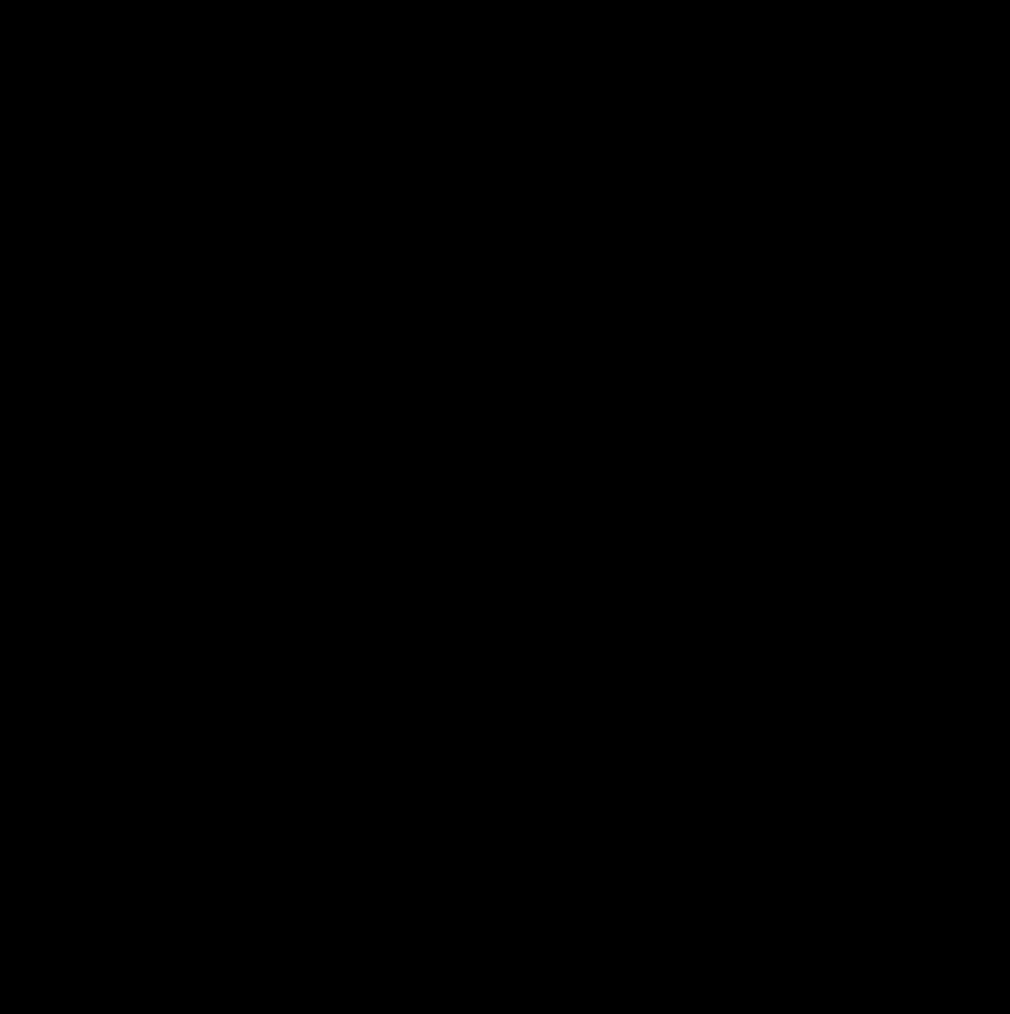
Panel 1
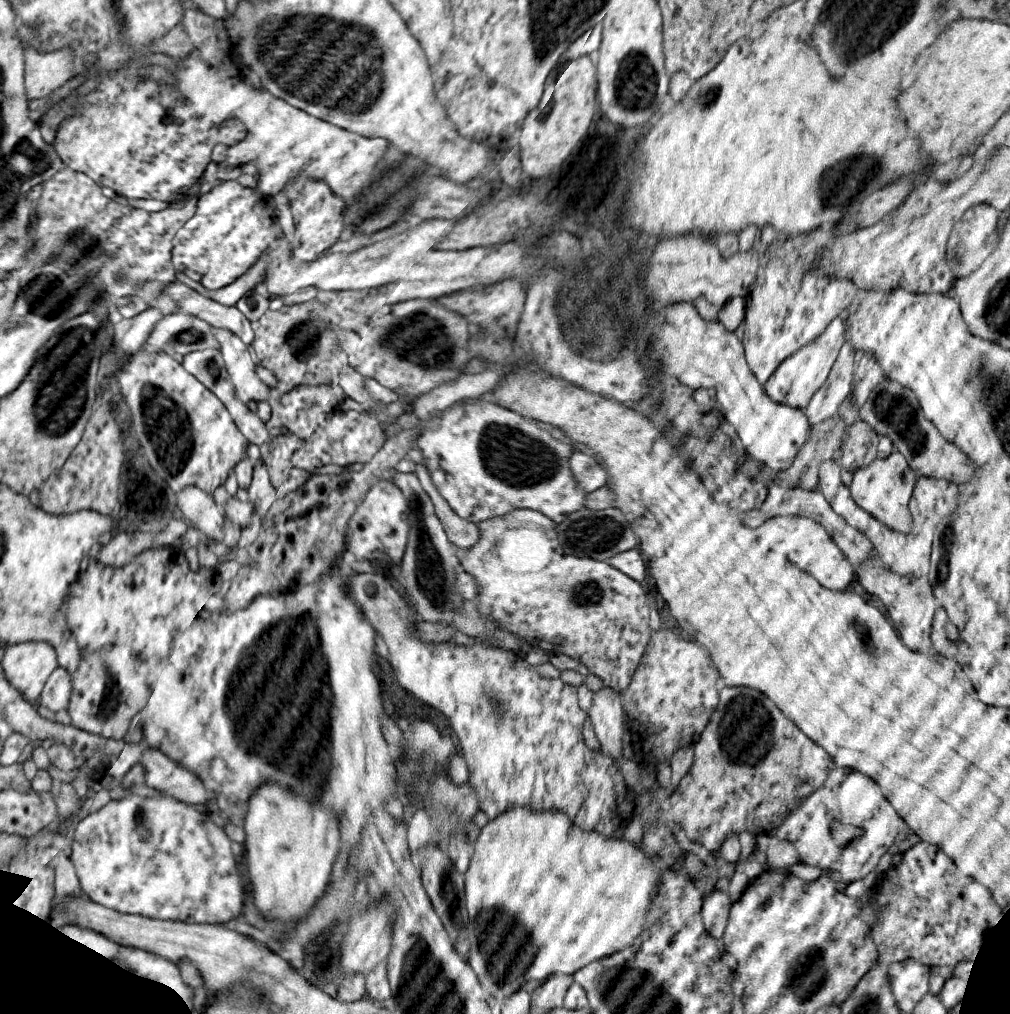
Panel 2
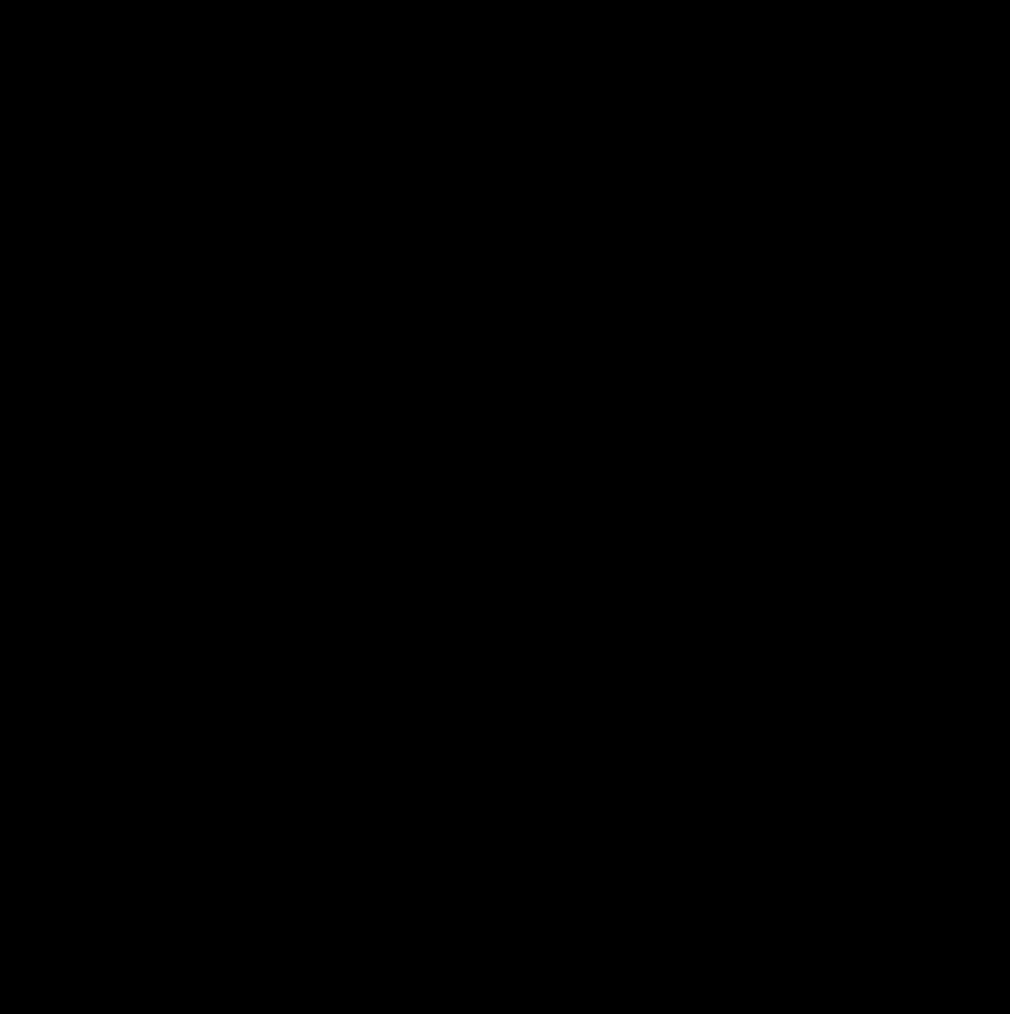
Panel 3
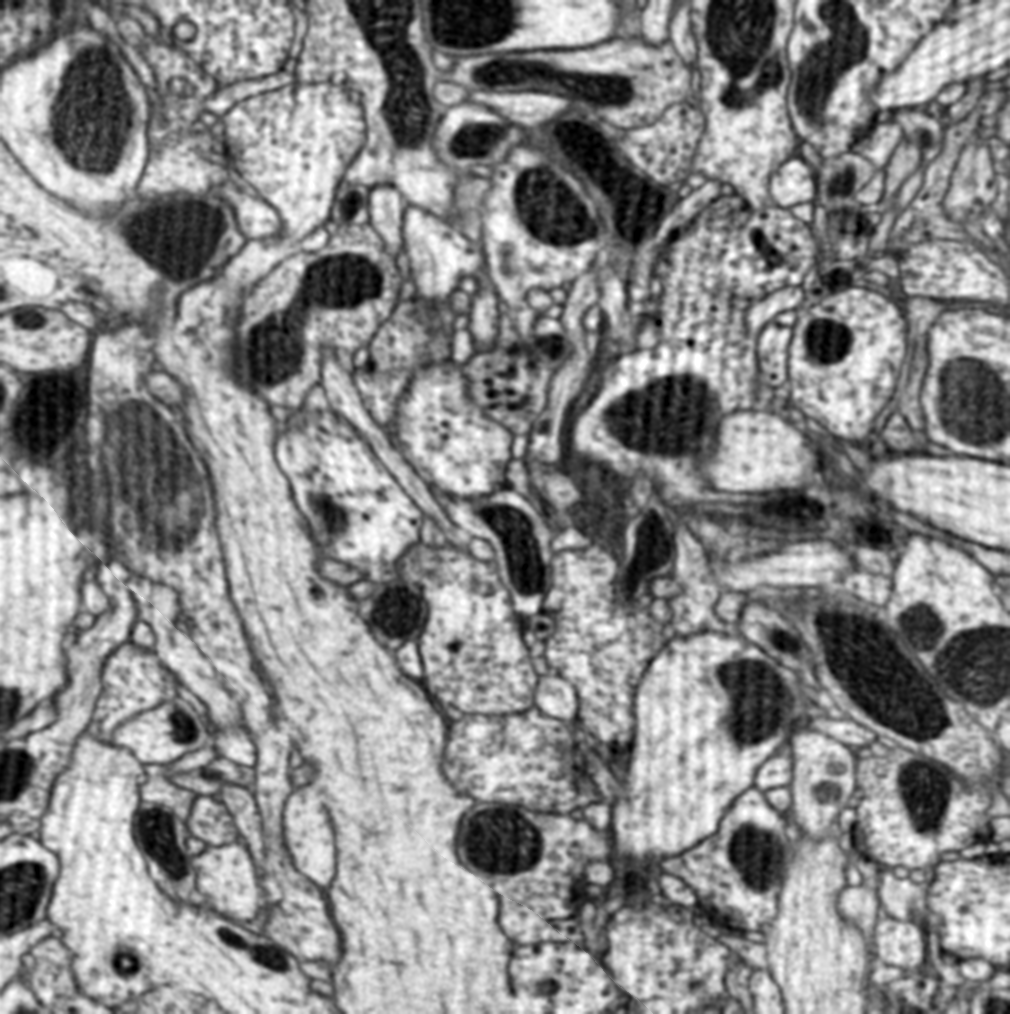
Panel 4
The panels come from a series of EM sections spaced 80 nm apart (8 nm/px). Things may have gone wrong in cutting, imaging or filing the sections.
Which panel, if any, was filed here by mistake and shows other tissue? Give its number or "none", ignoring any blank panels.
none

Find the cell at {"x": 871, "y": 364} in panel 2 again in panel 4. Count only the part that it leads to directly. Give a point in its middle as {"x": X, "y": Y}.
{"x": 158, "y": 791}

